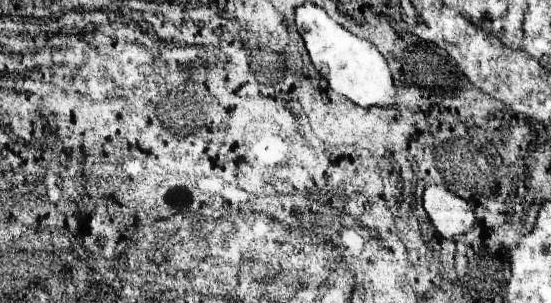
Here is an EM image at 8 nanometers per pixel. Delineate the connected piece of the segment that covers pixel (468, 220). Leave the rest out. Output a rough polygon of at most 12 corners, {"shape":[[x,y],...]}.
{"shape":[[436,184],[424,210],[442,238],[476,222],[466,200]]}

